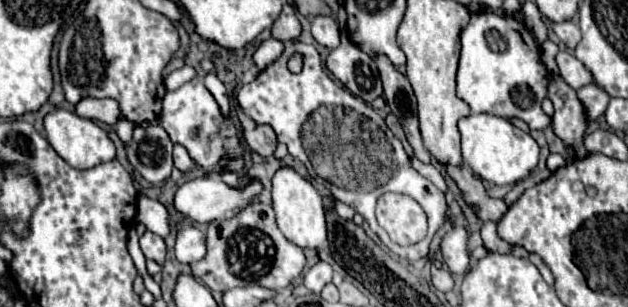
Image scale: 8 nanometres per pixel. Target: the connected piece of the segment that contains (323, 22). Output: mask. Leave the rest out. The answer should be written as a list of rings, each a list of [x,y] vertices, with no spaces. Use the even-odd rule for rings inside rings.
[[[314,17],[312,37],[326,49],[334,49],[340,45],[340,31],[332,17]]]

